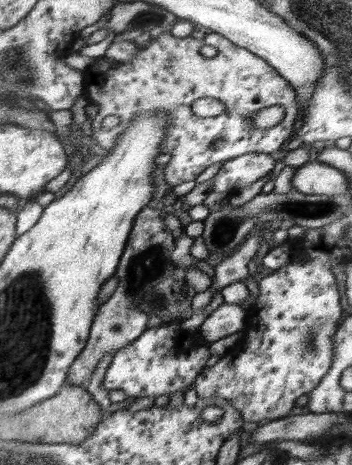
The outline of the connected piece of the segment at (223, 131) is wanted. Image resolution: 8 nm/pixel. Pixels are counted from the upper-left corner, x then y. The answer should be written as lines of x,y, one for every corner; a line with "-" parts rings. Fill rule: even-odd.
169,29
164,30
160,36
150,40
146,45
134,54
132,60
126,62
114,62
108,58
100,57
96,64
82,71
84,93
90,102
97,104
99,110
95,120
95,138
101,142
103,148
110,150
116,145
116,139
120,139
120,133
125,132
129,121
138,113
146,111
158,111
158,115
166,117
169,121
166,138
162,144
162,153
171,154
171,160
166,164
164,179
171,186
195,180
203,171
216,164
242,156
246,153
277,153
291,141
291,131
298,116
299,106
296,103
295,90
290,82
282,78
278,71
271,67
263,58
252,54
245,48
234,45
231,40
218,33
209,33
203,38
195,39
191,36
177,38
172,36
-
202,46
214,46
218,53
212,58
206,58
200,54
-
198,98
217,98
225,104
225,111
214,117
198,117
192,111
192,103
-
270,106
284,107
284,120
269,130
252,129
250,117
256,111
-
106,116
118,116
120,124
110,130
103,130
102,122

